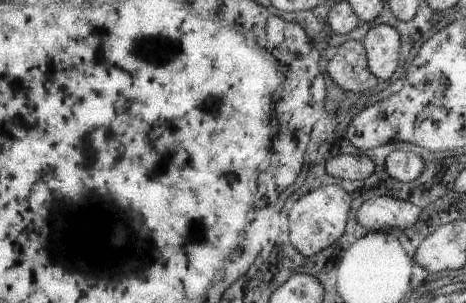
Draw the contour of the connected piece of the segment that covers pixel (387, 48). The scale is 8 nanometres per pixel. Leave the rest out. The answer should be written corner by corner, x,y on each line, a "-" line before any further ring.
387,24
371,27
361,39
366,51
369,71
377,75
377,79
387,79
395,67
399,57
399,33

